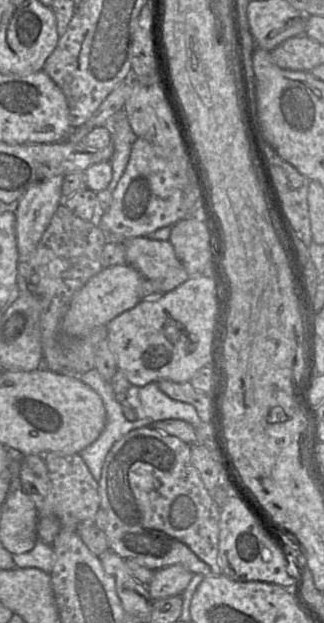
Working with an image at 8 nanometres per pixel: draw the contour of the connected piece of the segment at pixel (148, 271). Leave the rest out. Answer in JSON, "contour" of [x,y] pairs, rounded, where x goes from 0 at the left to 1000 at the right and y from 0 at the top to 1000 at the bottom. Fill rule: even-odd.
{"contour":[[[410,380],[401,384],[336,384],[336,385],[355,385],[355,387],[380,387],[380,392],[386,395],[389,401],[389,416],[392,424],[414,429],[420,433],[432,437],[432,440],[448,448],[475,449],[481,454],[494,454],[494,469],[522,469],[562,454],[568,454],[574,449],[583,448],[583,440],[565,429],[559,419],[546,413],[534,393],[522,388],[522,385],[469,385],[444,380]]]}

